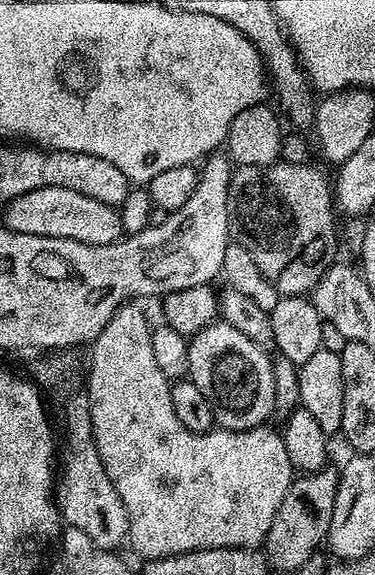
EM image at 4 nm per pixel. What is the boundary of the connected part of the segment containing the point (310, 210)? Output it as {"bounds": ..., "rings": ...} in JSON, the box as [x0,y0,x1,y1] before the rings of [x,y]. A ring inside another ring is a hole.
{"bounds":[228,160,338,296],"rings":[[[279,160],[271,166],[242,166],[233,173],[228,189],[231,237],[254,256],[258,272],[275,282],[282,296],[312,292],[330,265],[336,238],[338,242],[334,190],[314,167]]]}

